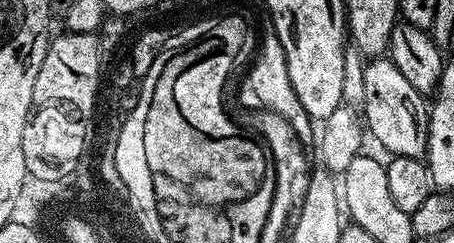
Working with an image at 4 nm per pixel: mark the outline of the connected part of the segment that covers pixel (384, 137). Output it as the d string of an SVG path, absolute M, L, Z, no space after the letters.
M372 58L364 65L366 98L362 109L367 131L392 156L423 157L428 150L428 109L425 93L414 90L391 58Z

